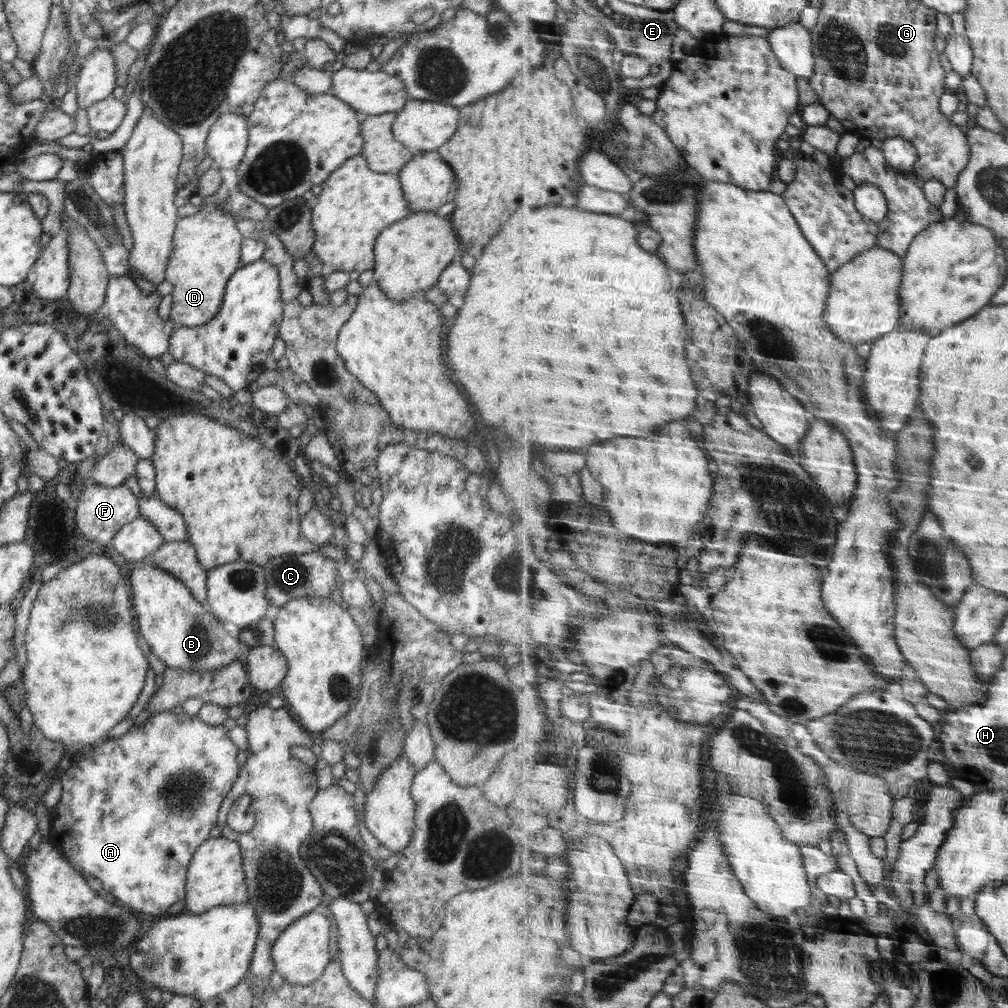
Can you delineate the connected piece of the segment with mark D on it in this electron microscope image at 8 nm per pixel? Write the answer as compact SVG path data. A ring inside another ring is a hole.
M219 207L177 220L174 250L165 270L165 280L172 284L170 320L178 326L197 327L216 316L227 282L234 271L243 266L240 260L243 240L234 216Z

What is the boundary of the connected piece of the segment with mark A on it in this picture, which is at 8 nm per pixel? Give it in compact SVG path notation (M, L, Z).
M164 711L155 714L144 715L136 726L121 736L112 737L103 742L98 742L88 749L82 756L77 756L72 761L72 767L68 768L60 779L62 795L58 804L51 810L51 828L47 841L78 870L98 880L102 880L103 888L117 898L122 906L134 908L140 914L164 914L169 906L185 900L187 866L194 851L210 838L210 831L217 825L217 814L225 798L232 790L234 781L238 778L239 766L236 761L239 749L232 743L222 723L220 725L206 724L197 715L190 716L187 713L175 714L173 711Z

